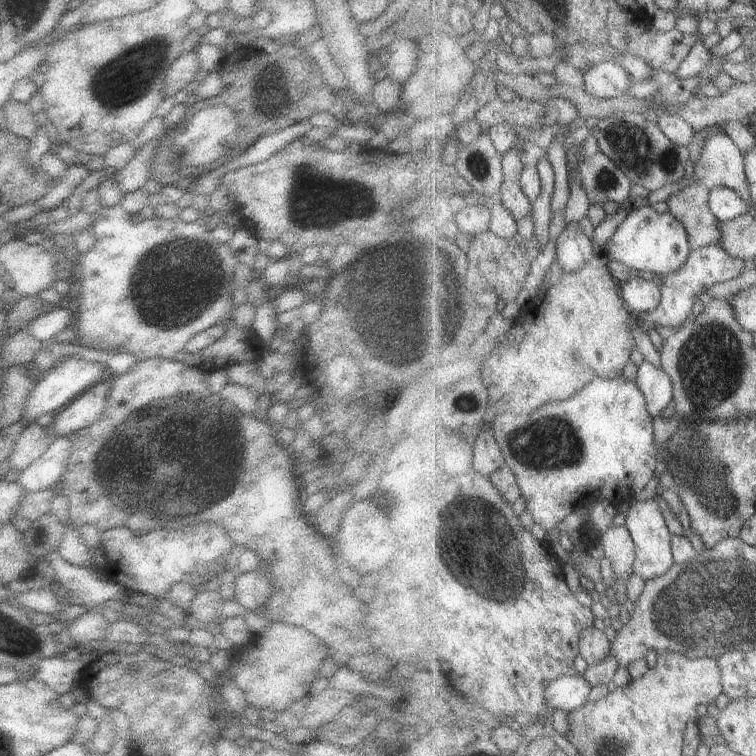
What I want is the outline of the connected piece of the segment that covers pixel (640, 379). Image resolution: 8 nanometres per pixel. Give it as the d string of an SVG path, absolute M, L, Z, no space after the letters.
M644 361L637 370L637 384L646 396L648 411L653 416L662 415L674 402L674 384L663 367Z

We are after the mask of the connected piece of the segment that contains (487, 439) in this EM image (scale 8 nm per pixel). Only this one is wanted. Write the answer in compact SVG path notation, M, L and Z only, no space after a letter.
M483 428L481 434L477 436L477 442L473 444L474 450L474 467L477 472L484 475L492 475L506 464L506 458L503 450L491 428Z

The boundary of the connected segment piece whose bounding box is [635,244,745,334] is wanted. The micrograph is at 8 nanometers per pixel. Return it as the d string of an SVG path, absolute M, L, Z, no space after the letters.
M710 244L707 247L692 249L690 258L682 264L677 272L669 276L661 276L662 302L653 311L635 316L636 324L641 331L647 334L649 330L660 333L681 327L697 310L698 305L704 300L705 292L714 284L737 278L745 270L745 262L740 258L731 256L719 244Z

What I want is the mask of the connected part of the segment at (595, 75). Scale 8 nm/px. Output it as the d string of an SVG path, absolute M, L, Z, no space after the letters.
M603 61L583 72L583 84L583 89L598 99L619 101L633 81L618 62Z

